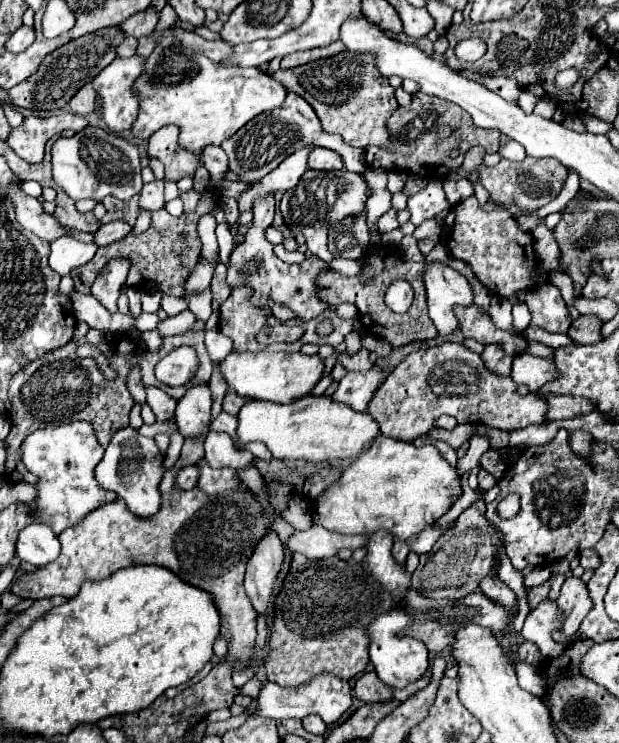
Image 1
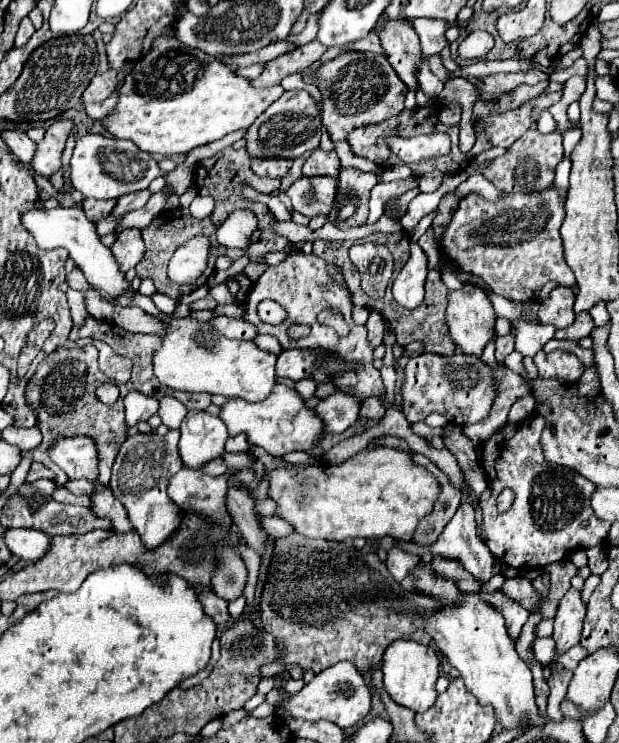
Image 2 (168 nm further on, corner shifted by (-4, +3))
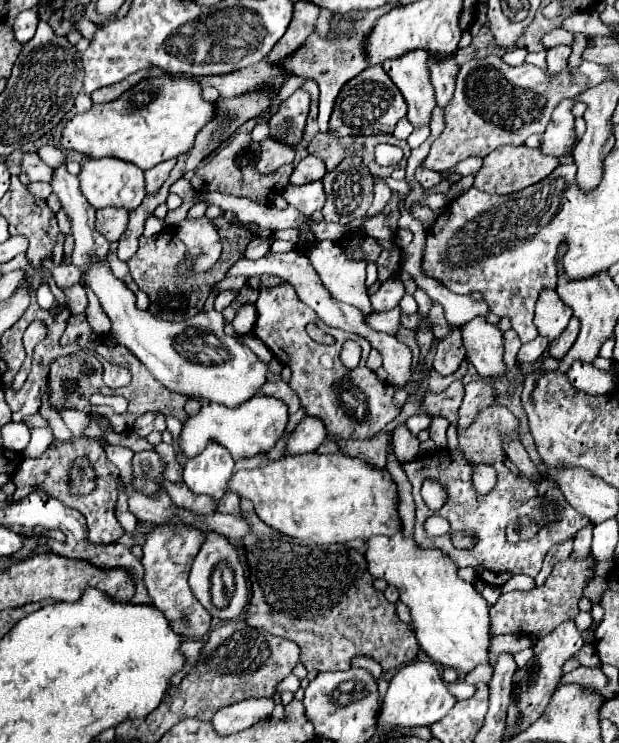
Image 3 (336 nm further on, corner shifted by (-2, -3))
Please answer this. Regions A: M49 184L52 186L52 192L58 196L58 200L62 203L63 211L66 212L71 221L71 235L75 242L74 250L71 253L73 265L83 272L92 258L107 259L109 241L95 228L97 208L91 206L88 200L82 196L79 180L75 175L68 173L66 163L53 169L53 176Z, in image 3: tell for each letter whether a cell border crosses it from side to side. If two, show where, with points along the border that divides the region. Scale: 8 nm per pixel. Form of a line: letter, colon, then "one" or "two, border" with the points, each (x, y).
A: one

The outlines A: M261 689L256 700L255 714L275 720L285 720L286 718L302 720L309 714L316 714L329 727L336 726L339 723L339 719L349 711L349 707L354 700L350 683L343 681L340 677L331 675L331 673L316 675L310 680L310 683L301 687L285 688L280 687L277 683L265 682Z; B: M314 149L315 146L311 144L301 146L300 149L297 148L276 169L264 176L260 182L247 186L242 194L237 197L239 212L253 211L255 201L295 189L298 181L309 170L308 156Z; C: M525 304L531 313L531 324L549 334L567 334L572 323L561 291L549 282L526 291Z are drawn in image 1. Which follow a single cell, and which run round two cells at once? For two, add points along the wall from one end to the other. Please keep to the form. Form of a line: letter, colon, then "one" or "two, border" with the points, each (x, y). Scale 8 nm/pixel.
A: one
B: one
C: one

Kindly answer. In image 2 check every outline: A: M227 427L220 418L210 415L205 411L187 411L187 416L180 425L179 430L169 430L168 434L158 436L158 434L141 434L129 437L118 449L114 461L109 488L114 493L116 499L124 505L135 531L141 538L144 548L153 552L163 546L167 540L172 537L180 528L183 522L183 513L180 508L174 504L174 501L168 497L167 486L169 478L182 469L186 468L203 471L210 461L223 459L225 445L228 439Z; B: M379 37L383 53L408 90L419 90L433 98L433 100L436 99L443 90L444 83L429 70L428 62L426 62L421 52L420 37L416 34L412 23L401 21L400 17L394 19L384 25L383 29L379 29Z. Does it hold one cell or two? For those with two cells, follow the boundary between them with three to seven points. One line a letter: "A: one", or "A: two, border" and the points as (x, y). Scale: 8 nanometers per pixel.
A: two, border (179, 428), (177, 453), (183, 465)
B: two, border (422, 55), (417, 65), (418, 72), (415, 75), (418, 80), (418, 89)

